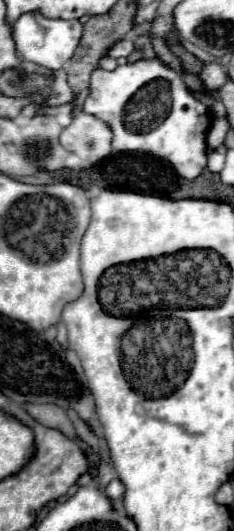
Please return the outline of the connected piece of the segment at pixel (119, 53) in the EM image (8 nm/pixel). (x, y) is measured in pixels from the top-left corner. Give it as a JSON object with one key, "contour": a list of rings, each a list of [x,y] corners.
{"contour":[[[125,39],[125,41],[121,41],[121,43],[117,43],[111,51],[109,51],[109,55],[111,57],[129,57],[131,53],[135,51],[135,45],[133,45],[133,41],[131,39]]]}

